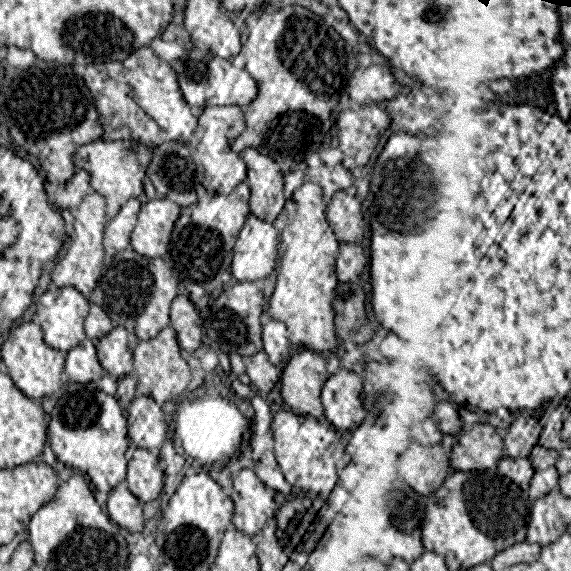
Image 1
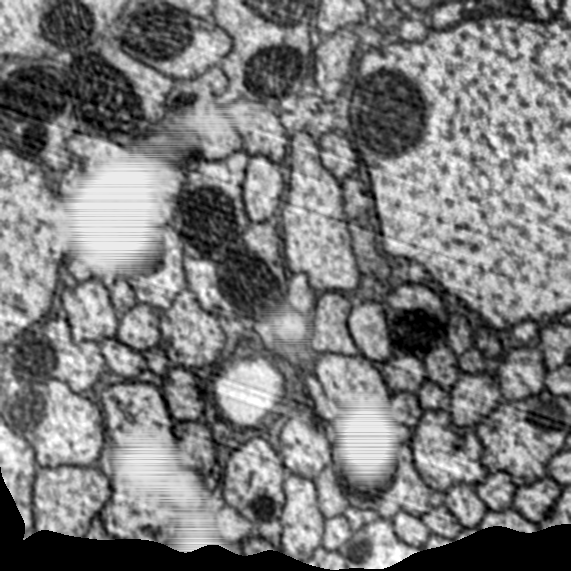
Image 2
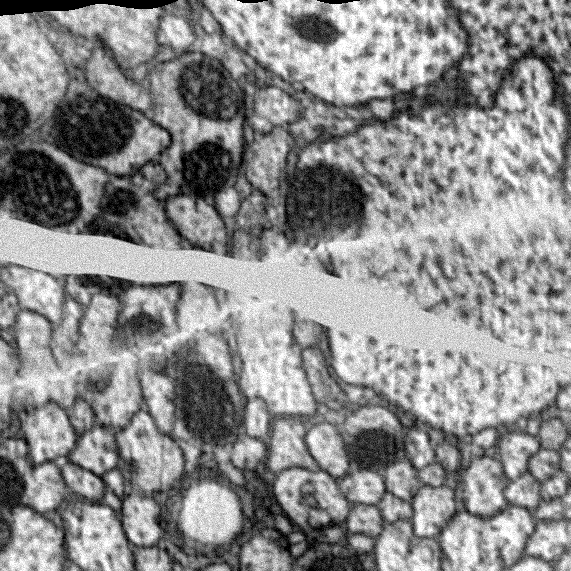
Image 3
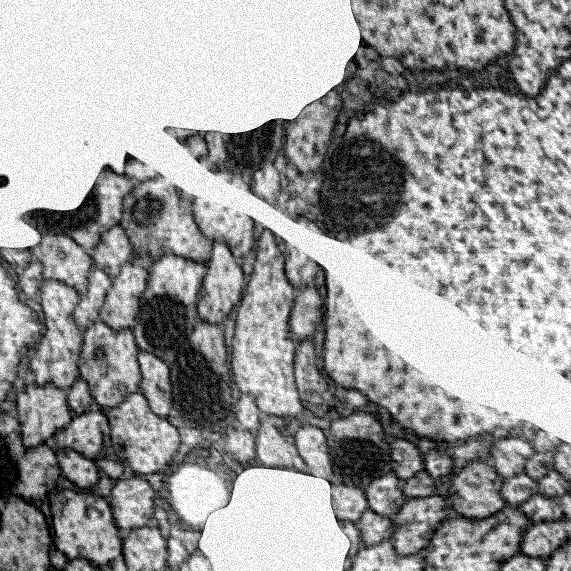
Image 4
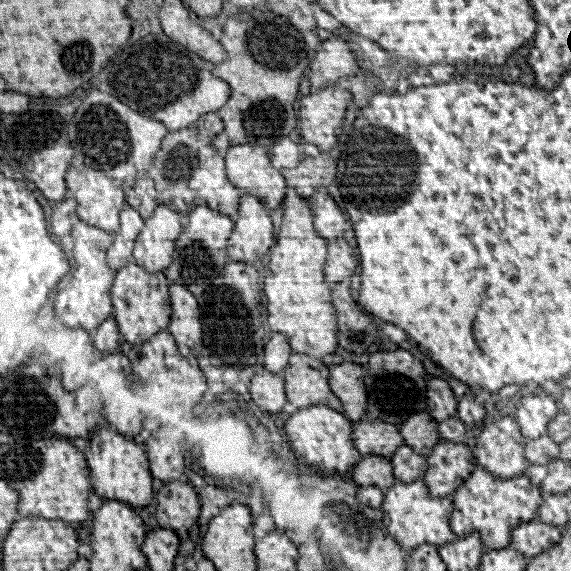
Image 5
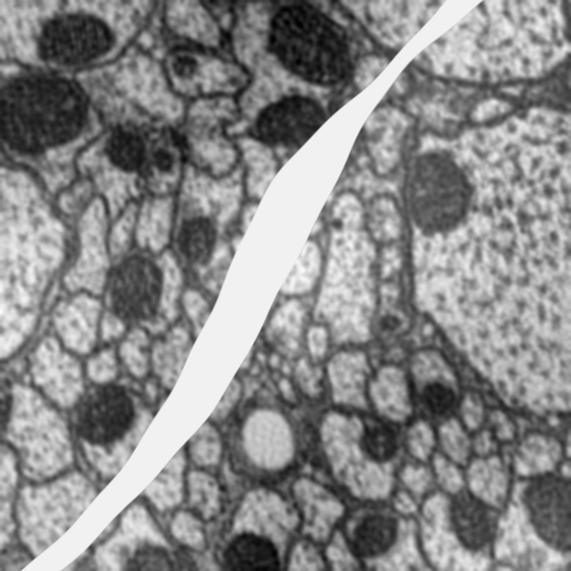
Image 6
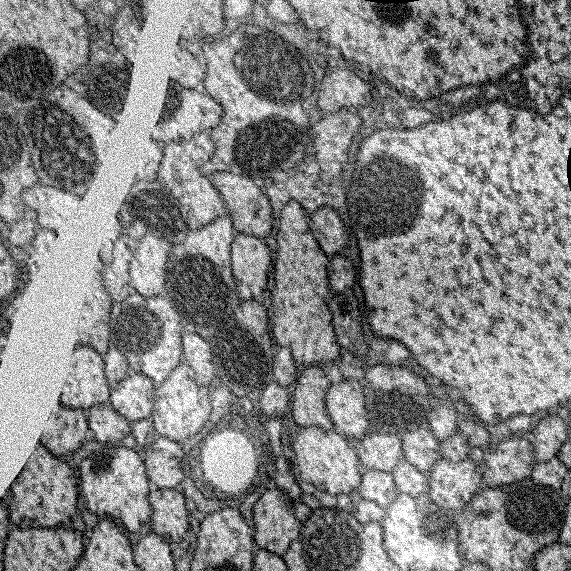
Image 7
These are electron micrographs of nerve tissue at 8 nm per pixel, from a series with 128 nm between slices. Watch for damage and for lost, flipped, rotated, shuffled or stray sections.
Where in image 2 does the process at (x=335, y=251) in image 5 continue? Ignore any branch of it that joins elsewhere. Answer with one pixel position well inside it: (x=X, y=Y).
(x=356, y=205)

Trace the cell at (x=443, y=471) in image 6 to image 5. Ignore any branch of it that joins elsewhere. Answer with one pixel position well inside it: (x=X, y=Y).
(x=407, y=467)

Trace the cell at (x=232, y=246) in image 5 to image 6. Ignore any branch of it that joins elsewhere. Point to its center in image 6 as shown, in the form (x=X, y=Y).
(x=301, y=273)

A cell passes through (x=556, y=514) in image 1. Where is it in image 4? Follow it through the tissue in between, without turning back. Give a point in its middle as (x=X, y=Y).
(x=543, y=538)

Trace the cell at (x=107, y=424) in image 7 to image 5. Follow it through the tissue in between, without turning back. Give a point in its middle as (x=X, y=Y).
(x=124, y=414)

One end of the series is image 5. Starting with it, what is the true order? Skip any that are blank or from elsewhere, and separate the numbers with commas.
5, 4, 3, 2, 7, 1, 6

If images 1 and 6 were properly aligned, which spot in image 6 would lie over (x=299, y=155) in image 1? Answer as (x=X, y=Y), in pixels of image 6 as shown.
(x=292, y=138)

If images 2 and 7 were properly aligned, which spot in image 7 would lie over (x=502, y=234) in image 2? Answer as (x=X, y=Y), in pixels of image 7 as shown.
(x=494, y=324)

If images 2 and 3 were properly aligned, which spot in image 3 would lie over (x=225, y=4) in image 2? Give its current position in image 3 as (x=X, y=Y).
(x=166, y=100)

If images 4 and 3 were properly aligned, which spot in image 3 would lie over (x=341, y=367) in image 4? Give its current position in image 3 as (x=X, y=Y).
(x=346, y=370)

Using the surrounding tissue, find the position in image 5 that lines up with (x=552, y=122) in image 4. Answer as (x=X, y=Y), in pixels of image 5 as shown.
(x=569, y=122)

